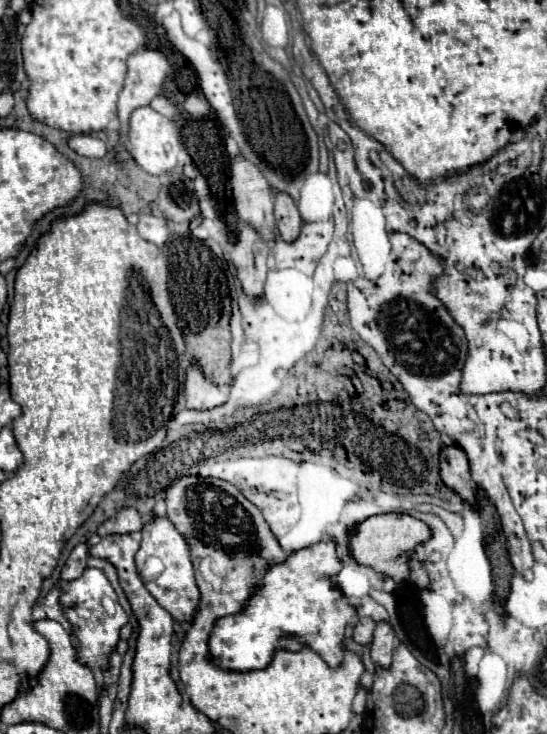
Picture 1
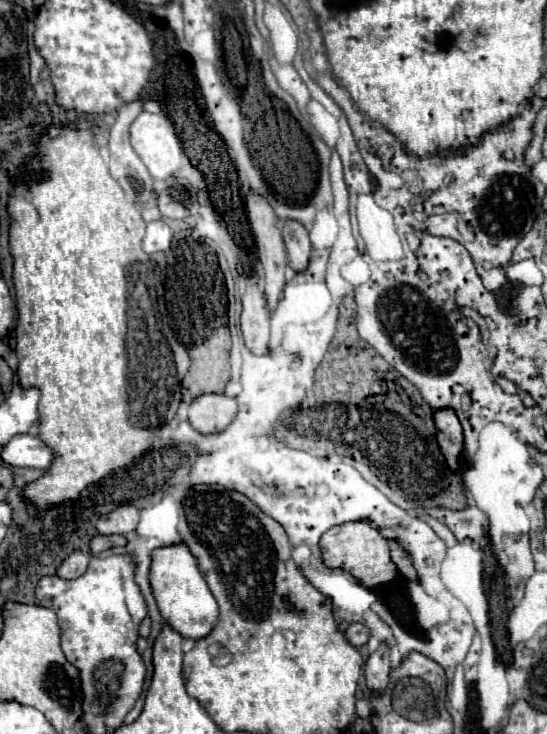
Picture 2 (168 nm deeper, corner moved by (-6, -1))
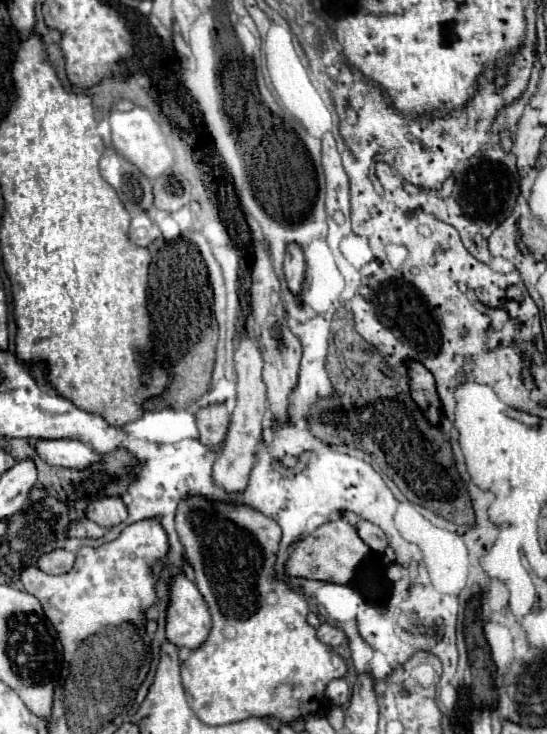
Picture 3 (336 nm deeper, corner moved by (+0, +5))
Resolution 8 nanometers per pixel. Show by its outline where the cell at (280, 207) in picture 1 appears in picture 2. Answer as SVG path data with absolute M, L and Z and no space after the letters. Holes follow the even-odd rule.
M290 220L284 224L282 232L284 232L288 264L292 266L294 272L304 272L308 266L308 260L310 260L310 252L312 252L308 230L302 224Z

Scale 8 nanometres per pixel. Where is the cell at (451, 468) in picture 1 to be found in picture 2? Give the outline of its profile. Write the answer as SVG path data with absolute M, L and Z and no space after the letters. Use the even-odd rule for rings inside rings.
M434 410L434 426L440 450L446 456L448 466L452 470L458 470L464 452L464 436L454 410Z

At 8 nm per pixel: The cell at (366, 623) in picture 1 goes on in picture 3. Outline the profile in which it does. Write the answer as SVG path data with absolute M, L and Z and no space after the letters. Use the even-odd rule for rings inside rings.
M324 622L324 624L318 628L318 638L320 638L320 642L324 642L324 644L328 644L328 646L340 646L340 644L348 642L344 630L338 628L338 626L332 626L332 624L328 624L328 622Z

